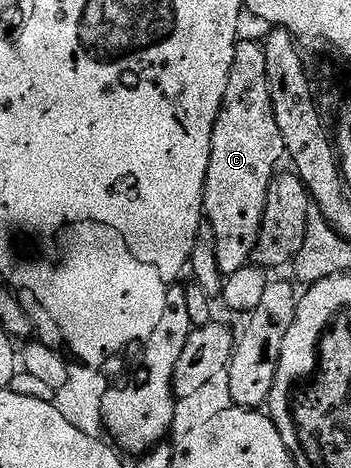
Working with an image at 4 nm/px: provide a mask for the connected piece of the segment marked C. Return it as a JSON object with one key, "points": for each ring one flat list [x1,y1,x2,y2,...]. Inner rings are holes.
{"points":[[239,39,228,90,224,90,224,102,212,130,206,185,202,187,204,220,212,226,214,235,214,263,220,266,223,277,236,274,236,270,251,263,264,220,268,186,279,171,278,163,286,159,284,138,280,138,273,110,264,50,257,39]]}

